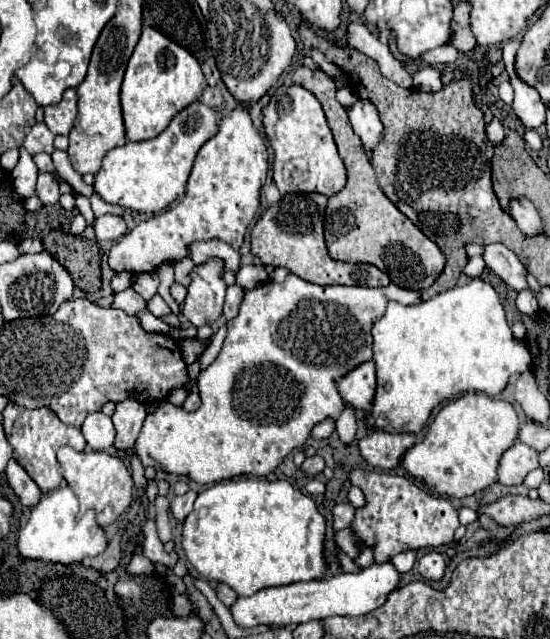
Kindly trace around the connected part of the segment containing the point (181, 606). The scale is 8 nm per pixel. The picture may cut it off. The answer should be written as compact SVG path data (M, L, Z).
M176 593L174 595L174 603L172 603L172 613L174 615L190 615L190 601L184 597L184 595L180 595L180 593Z

